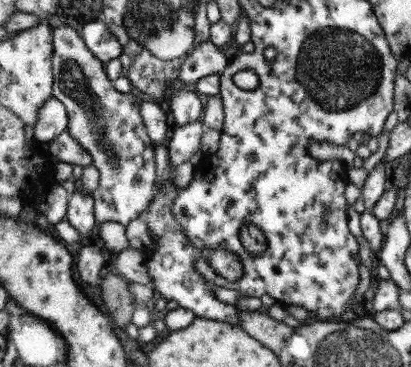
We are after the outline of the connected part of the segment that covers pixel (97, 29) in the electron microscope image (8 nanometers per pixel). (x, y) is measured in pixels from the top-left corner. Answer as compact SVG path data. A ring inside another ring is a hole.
M88 21L83 25L81 34L88 48L102 62L110 62L123 53L123 44L111 30L111 27L100 21Z

